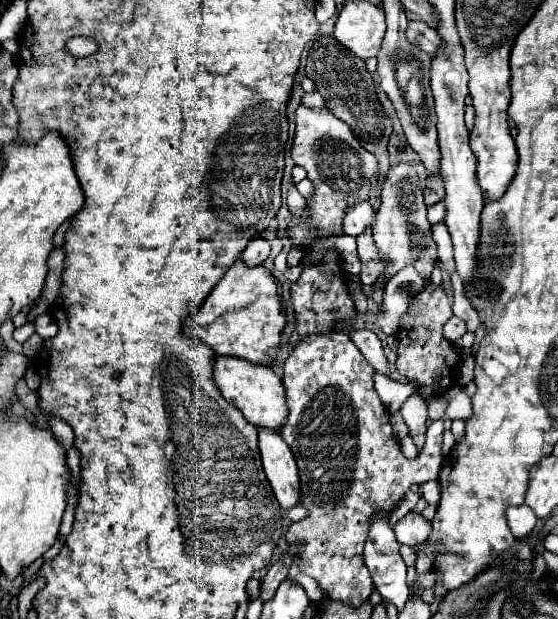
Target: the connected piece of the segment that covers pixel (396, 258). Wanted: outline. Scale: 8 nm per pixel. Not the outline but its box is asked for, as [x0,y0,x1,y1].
[373,163,437,277]

